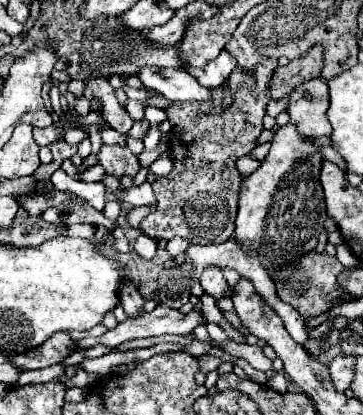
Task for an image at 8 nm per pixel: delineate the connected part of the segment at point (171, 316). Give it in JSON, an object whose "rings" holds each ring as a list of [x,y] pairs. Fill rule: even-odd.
{"rings":[[[158,304],[152,312],[140,312],[138,316],[128,316],[114,330],[108,330],[100,338],[82,338],[74,344],[74,352],[84,352],[94,344],[104,344],[108,348],[118,348],[120,344],[134,338],[152,338],[162,334],[190,334],[198,324],[206,324],[200,312],[180,314],[164,304]]]}

